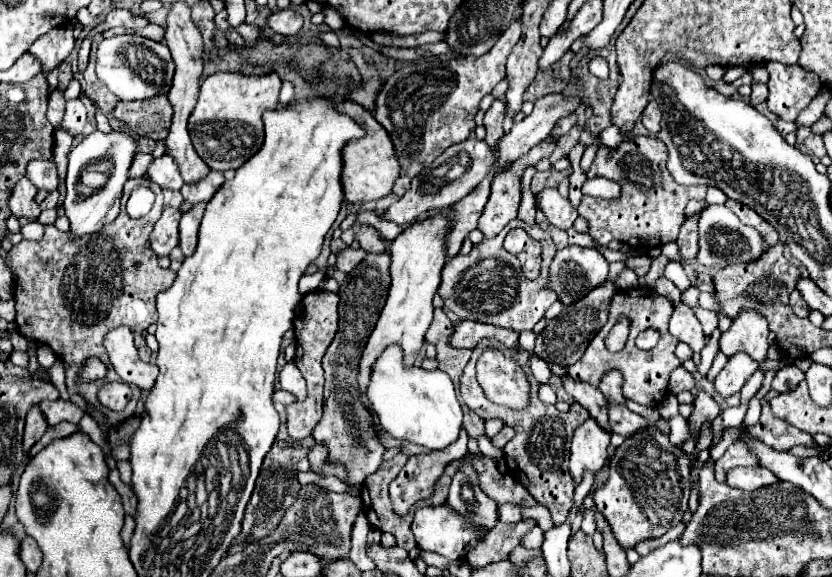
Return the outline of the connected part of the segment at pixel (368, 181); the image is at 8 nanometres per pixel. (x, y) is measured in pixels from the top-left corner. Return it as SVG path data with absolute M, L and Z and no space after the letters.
M338 102L336 110L350 116L366 130L364 138L350 140L344 146L344 172L340 174L340 182L344 186L344 200L348 200L350 204L362 204L362 202L374 202L374 200L388 196L400 174L400 164L396 160L394 146L392 146L392 140L388 138L386 130L380 128L380 124L374 120L374 116L356 102L352 102L352 104Z

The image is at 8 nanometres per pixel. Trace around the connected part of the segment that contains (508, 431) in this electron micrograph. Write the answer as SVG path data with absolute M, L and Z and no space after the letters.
M502 426L502 430L492 438L492 444L494 444L496 448L504 448L506 442L508 442L512 436L514 436L514 430L512 430L510 426Z

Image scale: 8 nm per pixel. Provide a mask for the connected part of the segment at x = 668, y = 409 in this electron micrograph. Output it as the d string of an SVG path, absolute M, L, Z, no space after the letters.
M674 395L666 396L665 401L663 400L661 403L657 405L657 409L661 415L661 417L665 419L669 419L675 415L678 415L678 406L679 402Z

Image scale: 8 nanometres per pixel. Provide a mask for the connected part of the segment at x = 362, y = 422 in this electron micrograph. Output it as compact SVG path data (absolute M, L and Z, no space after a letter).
M366 254L360 266L356 266L350 274L346 274L346 280L340 284L338 296L340 296L340 326L338 332L328 346L322 368L326 374L326 386L324 386L324 416L320 424L314 428L316 442L322 442L330 448L330 458L344 462L348 470L346 484L354 484L356 488L362 486L364 478L378 470L382 464L384 446L380 444L376 432L372 430L372 422L368 412L362 408L358 400L358 360L362 356L362 348L384 308L386 296L390 288L390 258L388 254Z

